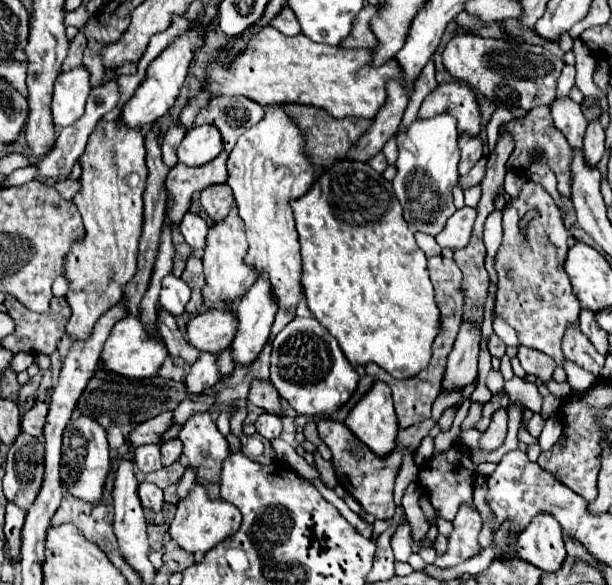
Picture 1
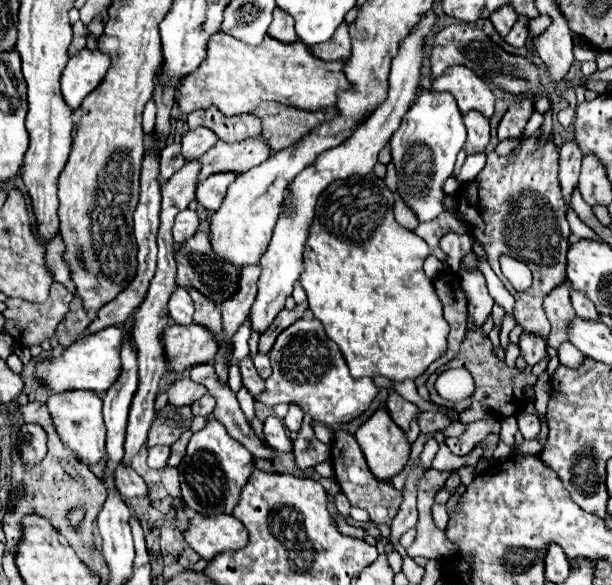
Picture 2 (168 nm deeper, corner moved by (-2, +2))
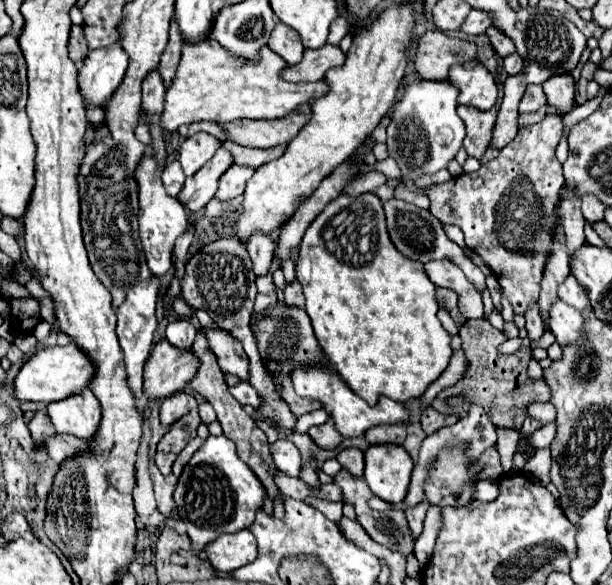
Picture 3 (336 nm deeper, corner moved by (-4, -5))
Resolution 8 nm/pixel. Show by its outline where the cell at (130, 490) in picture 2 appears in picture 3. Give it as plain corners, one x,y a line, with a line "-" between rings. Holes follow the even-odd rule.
60,433
60,435
52,435
46,439
44,443
48,455
52,455
52,459
56,463
62,463
66,459
66,455
72,455
72,453
78,453
80,449
86,447
84,439
76,439
72,435
66,435
66,433

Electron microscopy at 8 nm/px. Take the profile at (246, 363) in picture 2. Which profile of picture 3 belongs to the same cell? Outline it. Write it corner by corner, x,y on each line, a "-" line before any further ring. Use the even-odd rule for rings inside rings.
200,327
206,341
208,349
216,355
218,365
224,373
234,373
238,379
248,381
248,357
244,355
244,349
228,331
224,329
210,329
210,327

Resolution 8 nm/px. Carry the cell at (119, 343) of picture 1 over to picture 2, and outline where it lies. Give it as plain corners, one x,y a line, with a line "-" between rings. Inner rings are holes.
110,326
102,332
96,332
88,338
82,338
74,342
70,348
66,348
58,358
46,358
38,364
38,378
42,378
44,386
56,392
64,390
92,390
92,392
104,392
108,390
118,376
122,374
122,362
120,362
120,346
128,340
134,346
132,336
122,326

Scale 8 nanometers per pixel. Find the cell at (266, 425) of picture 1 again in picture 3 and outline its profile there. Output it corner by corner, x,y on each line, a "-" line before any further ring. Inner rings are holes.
278,439
274,445
270,445
272,459
278,467
278,471
284,471
290,477
298,477
300,473
300,453
298,447
290,439

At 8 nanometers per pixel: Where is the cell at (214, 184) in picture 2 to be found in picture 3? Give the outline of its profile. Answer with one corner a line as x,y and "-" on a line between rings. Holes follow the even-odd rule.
232,165
222,177
220,177
220,185
216,191
216,199
220,201
230,201
238,195
244,193
248,179
254,175
254,167
242,167
242,165

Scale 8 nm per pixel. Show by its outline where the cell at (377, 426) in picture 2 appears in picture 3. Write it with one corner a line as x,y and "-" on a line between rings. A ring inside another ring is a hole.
400,445
368,447
364,459
364,479
372,493
390,505
400,505
408,493
410,475
414,469
410,455

